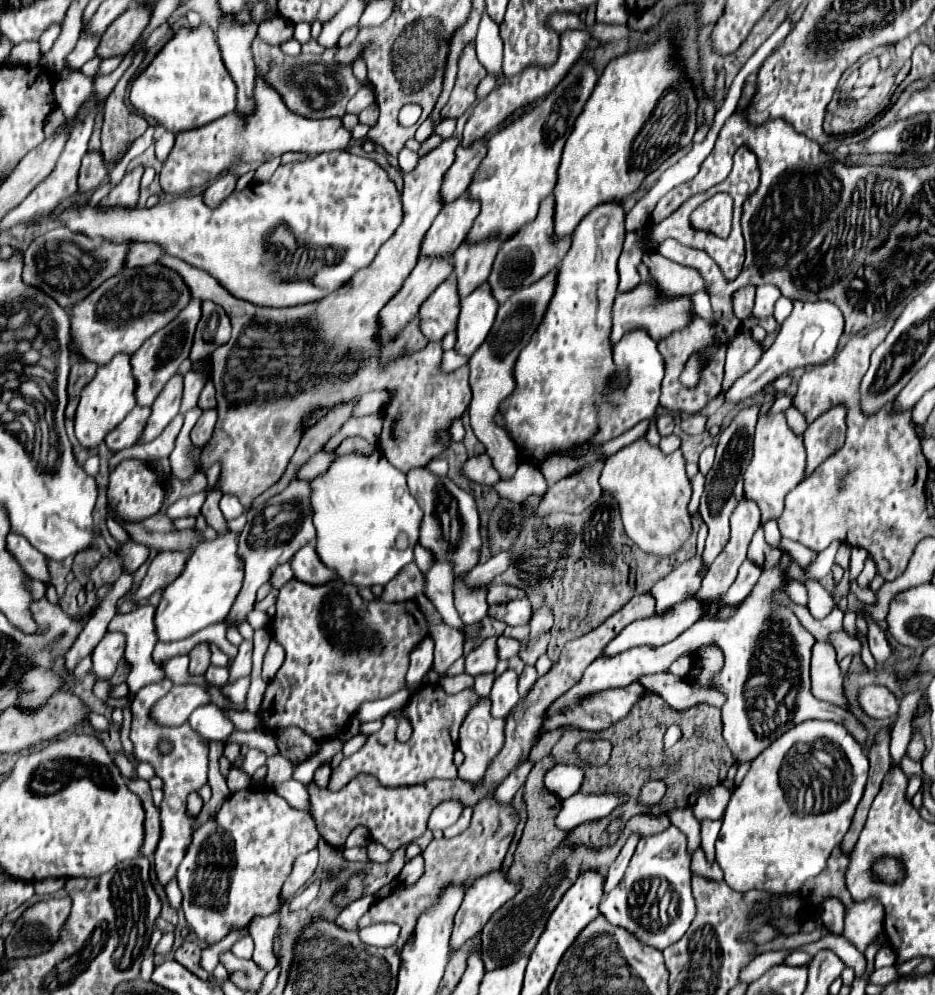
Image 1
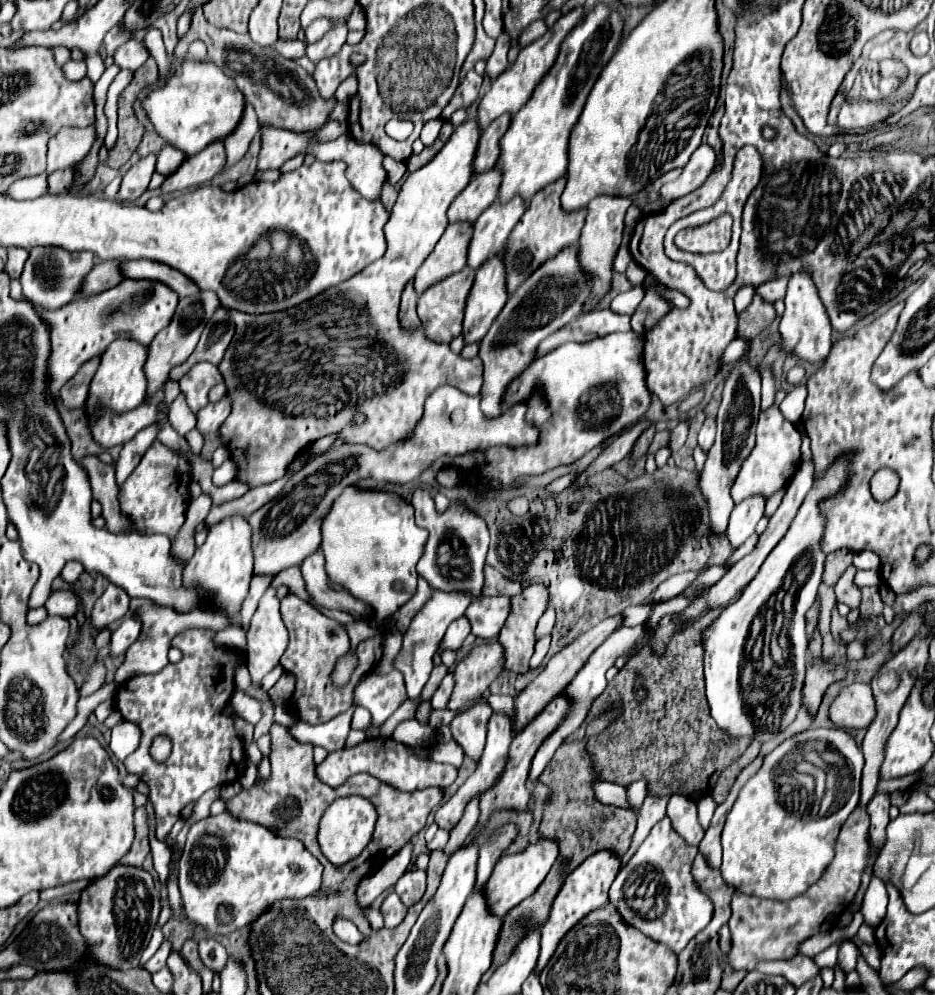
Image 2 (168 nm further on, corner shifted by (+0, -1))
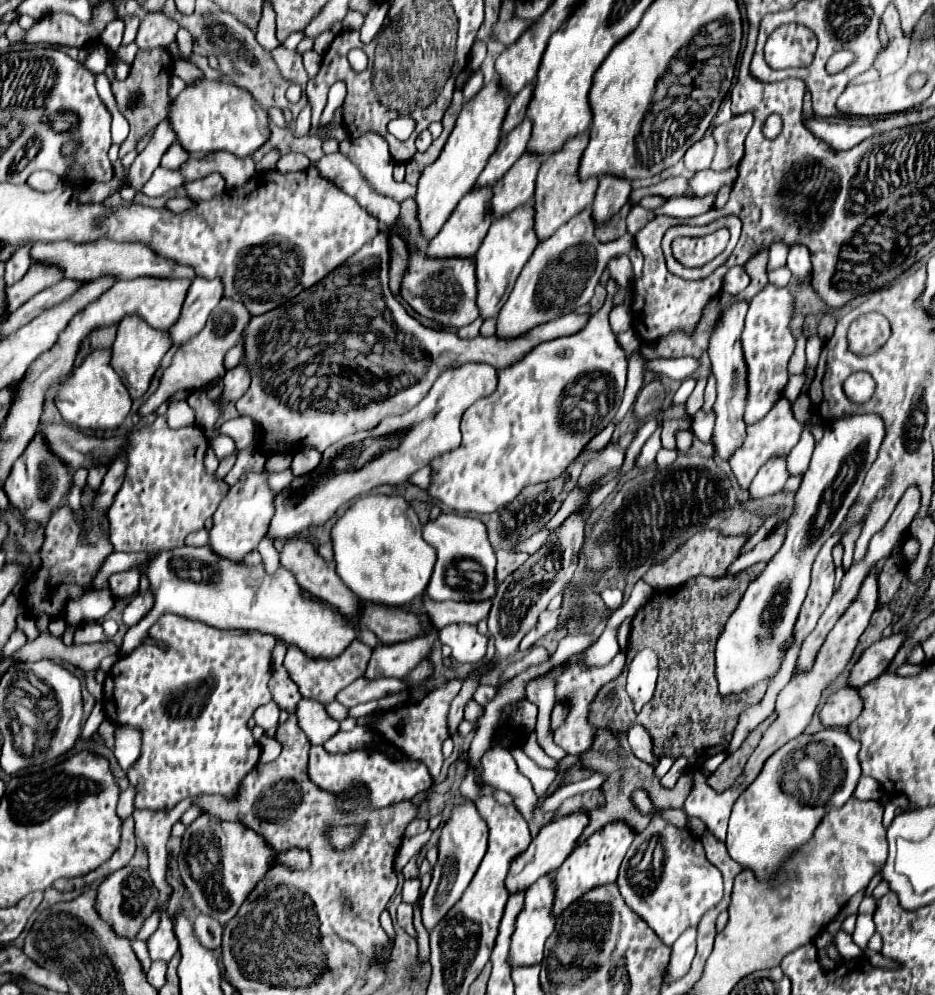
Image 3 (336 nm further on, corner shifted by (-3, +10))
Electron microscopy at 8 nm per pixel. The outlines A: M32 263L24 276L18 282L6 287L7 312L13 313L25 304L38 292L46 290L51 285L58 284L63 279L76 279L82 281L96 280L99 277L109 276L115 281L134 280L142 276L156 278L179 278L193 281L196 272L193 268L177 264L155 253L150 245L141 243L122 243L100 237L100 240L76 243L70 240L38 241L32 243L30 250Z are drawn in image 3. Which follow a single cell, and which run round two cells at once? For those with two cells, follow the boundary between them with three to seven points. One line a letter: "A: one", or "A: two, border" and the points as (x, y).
A: two, border (33, 262), (37, 261), (48, 265), (56, 265), (63, 272), (64, 278)

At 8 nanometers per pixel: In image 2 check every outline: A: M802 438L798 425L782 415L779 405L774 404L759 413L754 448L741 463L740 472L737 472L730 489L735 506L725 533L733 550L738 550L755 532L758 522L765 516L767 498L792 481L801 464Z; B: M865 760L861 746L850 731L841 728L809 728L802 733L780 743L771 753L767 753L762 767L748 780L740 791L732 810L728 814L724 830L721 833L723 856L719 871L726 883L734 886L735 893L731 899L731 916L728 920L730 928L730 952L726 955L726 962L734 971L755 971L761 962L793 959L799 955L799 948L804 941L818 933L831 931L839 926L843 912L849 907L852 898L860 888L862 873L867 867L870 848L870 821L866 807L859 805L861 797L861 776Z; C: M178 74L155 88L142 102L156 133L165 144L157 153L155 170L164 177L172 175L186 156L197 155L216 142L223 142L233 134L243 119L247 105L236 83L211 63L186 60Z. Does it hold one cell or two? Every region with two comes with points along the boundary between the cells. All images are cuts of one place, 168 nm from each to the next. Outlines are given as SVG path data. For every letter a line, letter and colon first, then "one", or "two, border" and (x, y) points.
A: two, border (766, 498), (760, 493), (755, 493), (735, 504)
B: two, border (858, 804), (840, 824), (828, 864), (804, 892), (787, 900), (774, 900), (735, 891)
C: two, border (165, 144), (171, 144), (186, 155)

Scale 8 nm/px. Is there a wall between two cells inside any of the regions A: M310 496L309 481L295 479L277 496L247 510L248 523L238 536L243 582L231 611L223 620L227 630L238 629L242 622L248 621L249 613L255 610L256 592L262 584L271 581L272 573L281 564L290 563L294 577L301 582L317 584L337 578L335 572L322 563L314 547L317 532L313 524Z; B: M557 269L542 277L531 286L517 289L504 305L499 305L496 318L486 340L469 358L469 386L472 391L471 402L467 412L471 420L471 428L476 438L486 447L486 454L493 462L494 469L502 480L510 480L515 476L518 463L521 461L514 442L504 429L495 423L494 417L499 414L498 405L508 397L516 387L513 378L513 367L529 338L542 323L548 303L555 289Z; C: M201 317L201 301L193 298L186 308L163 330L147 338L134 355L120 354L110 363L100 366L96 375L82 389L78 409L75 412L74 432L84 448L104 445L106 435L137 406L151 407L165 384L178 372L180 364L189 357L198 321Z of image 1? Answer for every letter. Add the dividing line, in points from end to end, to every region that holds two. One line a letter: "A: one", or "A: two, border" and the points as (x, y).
A: two, border (313, 543), (310, 542), (301, 547), (291, 557), (289, 562)
B: one
C: two, border (131, 357), (129, 363), (131, 376), (134, 381), (133, 395), (137, 404)

